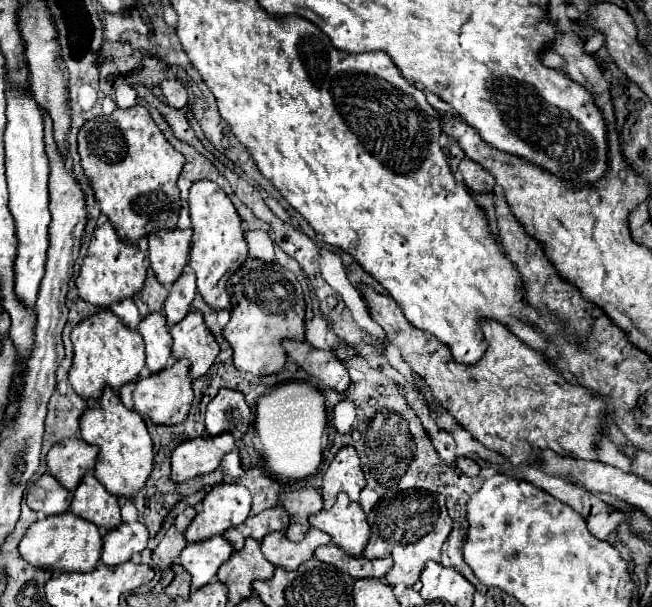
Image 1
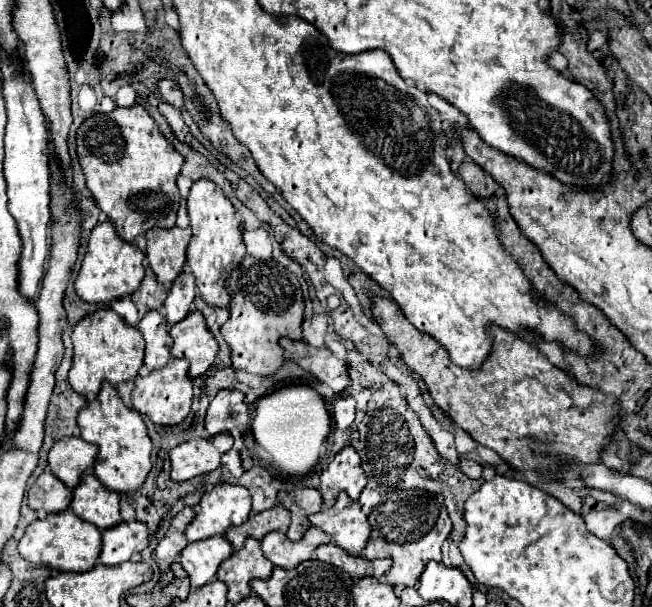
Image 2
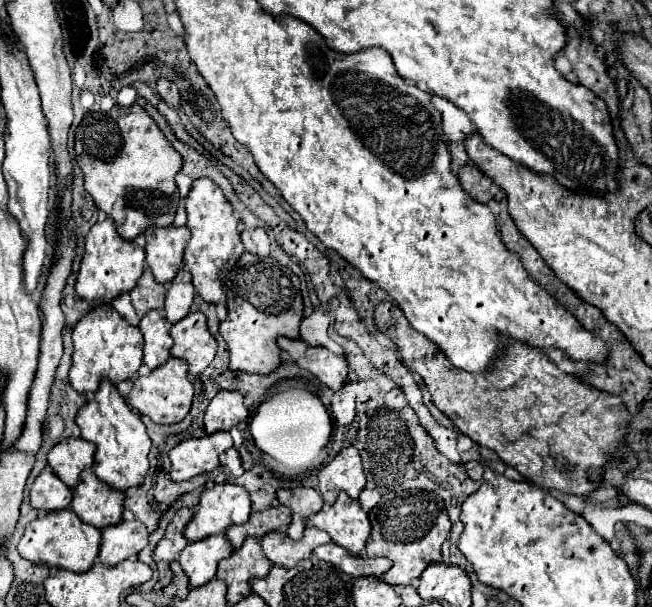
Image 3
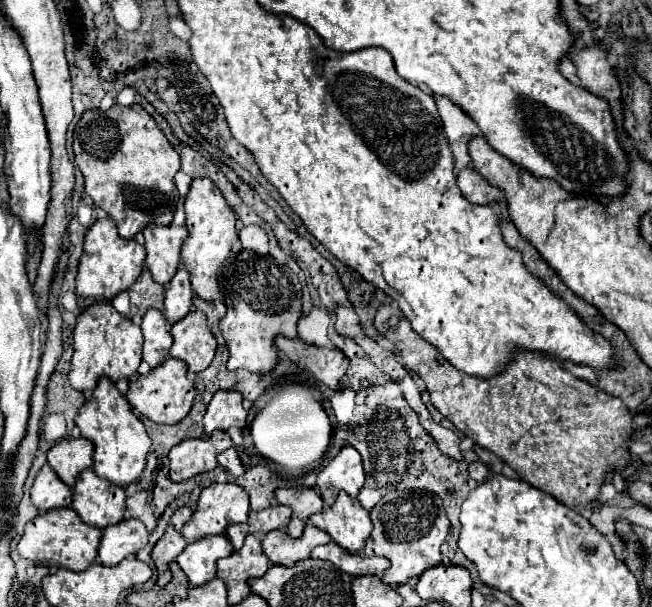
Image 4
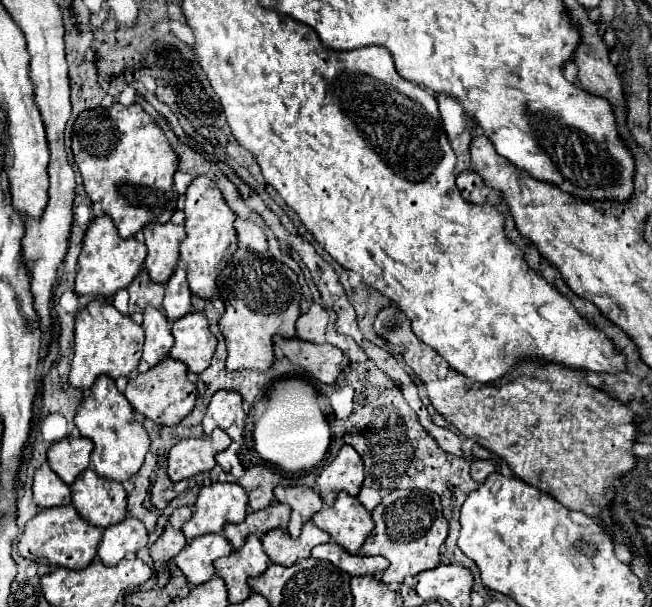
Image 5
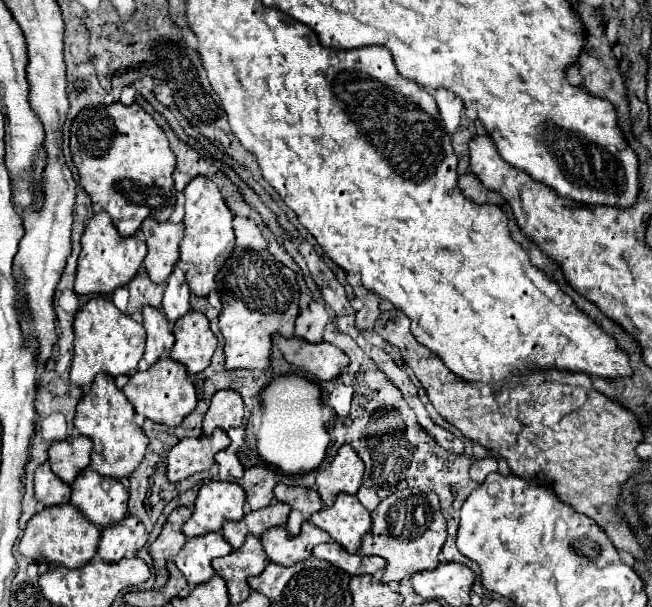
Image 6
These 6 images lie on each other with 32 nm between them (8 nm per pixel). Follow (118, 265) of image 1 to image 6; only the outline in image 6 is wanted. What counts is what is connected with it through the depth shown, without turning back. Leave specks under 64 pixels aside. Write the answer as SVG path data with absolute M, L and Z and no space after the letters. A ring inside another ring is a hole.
M102 210L94 214L82 234L82 252L76 270L76 294L112 294L116 288L126 286L136 276L138 266L146 256L146 244L138 236L120 236L110 216Z

